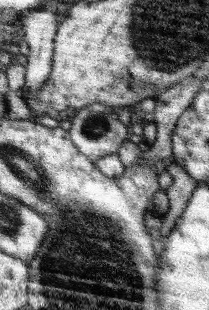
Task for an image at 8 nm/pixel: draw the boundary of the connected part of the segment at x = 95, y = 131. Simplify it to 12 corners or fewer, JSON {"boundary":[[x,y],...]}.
{"boundary":[[112,107],[82,108],[67,131],[94,164],[117,153],[131,122]]}

